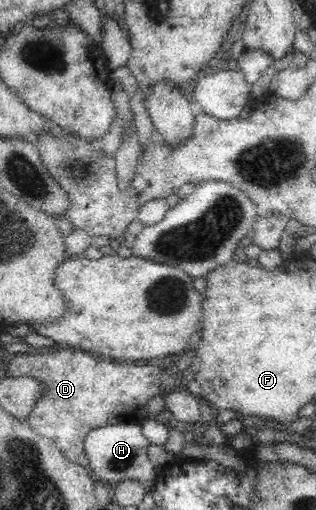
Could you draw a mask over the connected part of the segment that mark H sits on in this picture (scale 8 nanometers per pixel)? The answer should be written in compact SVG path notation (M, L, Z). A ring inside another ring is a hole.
M135 423L102 426L93 429L84 438L87 467L97 474L105 486L113 487L122 481L139 481L148 492L154 487L157 474L147 455L149 446L150 442L142 433L142 425Z

